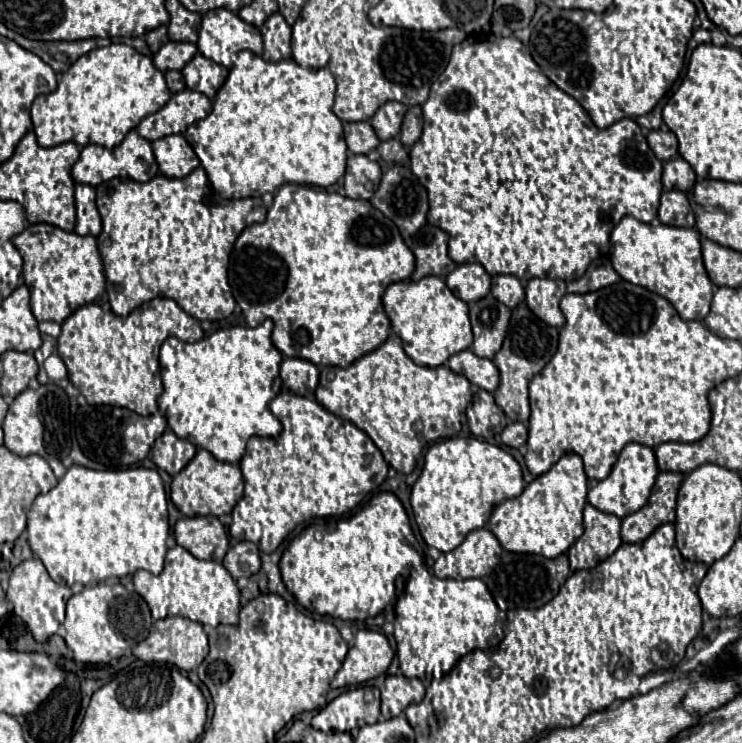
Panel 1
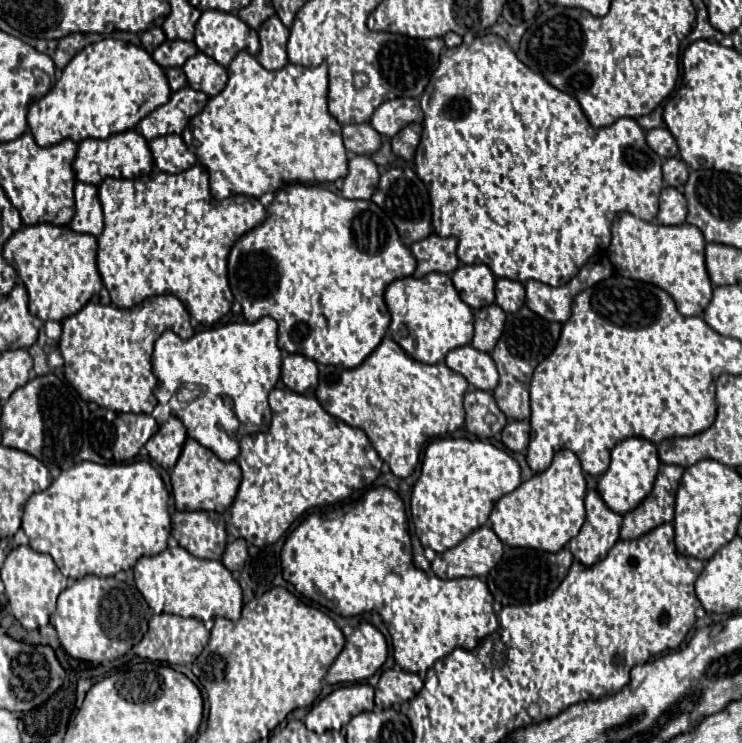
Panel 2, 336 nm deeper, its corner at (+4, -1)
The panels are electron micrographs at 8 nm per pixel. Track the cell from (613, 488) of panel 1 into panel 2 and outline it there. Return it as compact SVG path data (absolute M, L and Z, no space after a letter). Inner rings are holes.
M626 438L618 442L612 450L612 462L610 468L598 478L598 492L606 506L616 514L626 514L634 510L652 490L656 474L658 474L660 458L656 452L656 446L646 438Z

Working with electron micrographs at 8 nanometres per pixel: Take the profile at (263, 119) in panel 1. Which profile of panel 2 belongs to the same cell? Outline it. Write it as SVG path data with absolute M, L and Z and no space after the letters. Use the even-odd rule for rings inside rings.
M248 52L238 56L228 66L226 88L208 100L206 108L190 120L182 138L190 152L208 168L210 190L216 200L224 200L234 194L260 198L266 192L276 192L288 182L320 184L344 178L348 172L346 148L342 144L342 128L328 112L328 66L300 66L286 64L284 68L270 72Z

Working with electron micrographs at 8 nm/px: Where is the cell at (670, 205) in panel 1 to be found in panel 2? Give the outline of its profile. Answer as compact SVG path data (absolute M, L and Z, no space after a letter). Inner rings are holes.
M664 188L660 194L660 212L656 216L660 224L684 224L686 222L686 198L676 188Z

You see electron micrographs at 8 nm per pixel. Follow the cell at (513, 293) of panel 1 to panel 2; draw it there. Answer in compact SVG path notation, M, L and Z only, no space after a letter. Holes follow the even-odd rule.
M498 278L496 280L496 304L504 312L516 312L524 304L524 286L516 280Z

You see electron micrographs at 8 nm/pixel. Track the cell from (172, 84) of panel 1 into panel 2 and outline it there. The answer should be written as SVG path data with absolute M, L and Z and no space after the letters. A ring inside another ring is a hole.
M180 68L166 70L166 76L168 76L168 84L170 84L172 92L176 92L176 90L180 90L180 88L186 86L186 74Z

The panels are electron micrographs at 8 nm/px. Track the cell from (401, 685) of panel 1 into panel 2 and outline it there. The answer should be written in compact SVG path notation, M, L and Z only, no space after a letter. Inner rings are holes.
M394 668L385 671L375 689L374 702L379 709L406 702L422 690L424 682L418 674Z

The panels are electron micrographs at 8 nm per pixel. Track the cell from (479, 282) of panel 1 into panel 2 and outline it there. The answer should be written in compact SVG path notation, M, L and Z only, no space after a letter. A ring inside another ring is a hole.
M462 264L452 274L454 288L470 308L494 304L494 274L486 264Z

